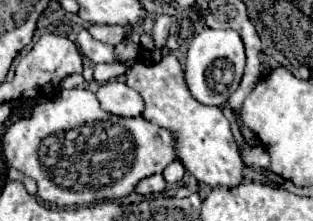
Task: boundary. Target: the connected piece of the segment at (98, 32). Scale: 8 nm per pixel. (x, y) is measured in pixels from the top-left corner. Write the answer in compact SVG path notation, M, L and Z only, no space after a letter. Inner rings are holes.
M90 25L88 31L94 39L110 45L118 45L126 37L126 29L120 25Z

